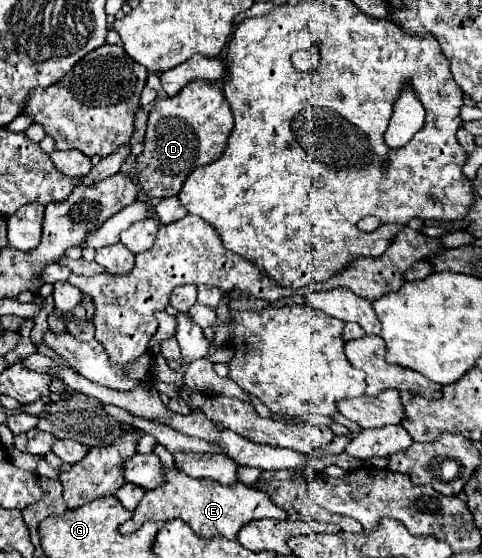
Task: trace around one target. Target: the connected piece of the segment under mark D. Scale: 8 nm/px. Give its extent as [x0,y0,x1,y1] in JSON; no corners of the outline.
[135,79,233,199]

